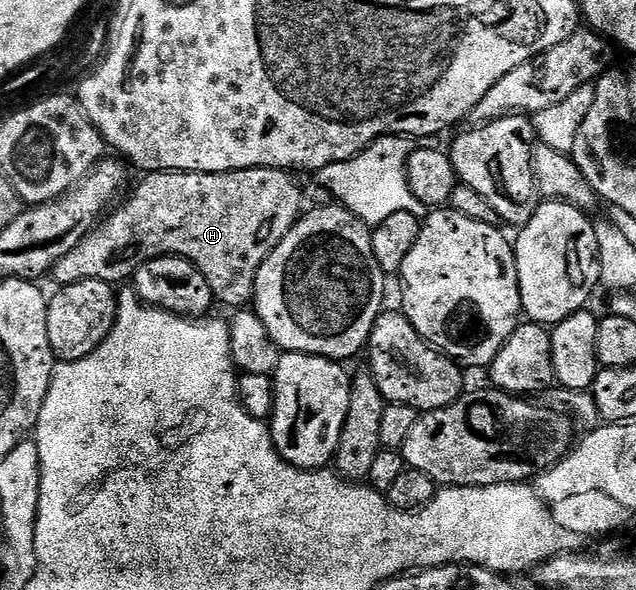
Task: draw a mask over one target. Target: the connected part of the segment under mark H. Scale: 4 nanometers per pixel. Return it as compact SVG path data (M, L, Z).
M237 169L236 171L228 171L227 173L176 173L173 171L163 171L161 173L145 174L141 178L143 181L135 187L134 194L114 214L111 212L79 245L72 247L72 251L68 251L68 255L64 255L64 259L60 259L60 263L54 265L52 278L54 277L55 286L61 287L71 285L72 283L80 283L81 281L129 282L136 270L152 259L156 259L157 257L183 257L191 261L198 268L200 275L204 275L204 279L208 279L208 287L212 287L215 302L219 306L231 305L231 310L241 310L253 302L256 275L260 271L264 259L268 259L268 255L278 246L280 239L284 239L284 235L288 235L288 231L292 231L292 227L304 212L304 206L302 206L302 189L294 182L294 177L295 174L293 172L285 169Z

